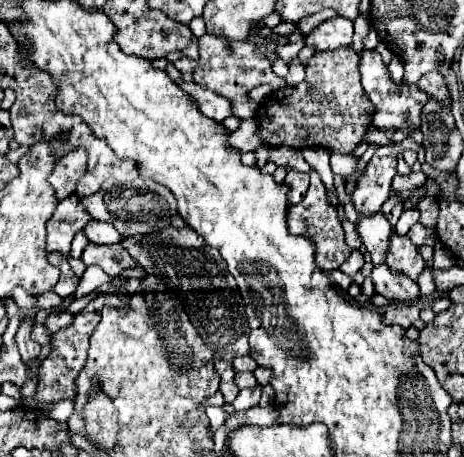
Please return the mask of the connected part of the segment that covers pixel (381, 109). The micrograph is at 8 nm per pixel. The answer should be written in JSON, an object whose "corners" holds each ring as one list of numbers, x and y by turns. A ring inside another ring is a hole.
{"corners":[[364,50,359,54,361,84,369,96,369,100,375,106,375,114,379,114,379,118,373,120,373,124,377,128,399,128,399,130,407,130,407,128,419,128,421,124,421,106,427,100,427,94,423,90,419,90,415,84,395,84,391,82,387,68,381,60,381,56,375,50]]}

